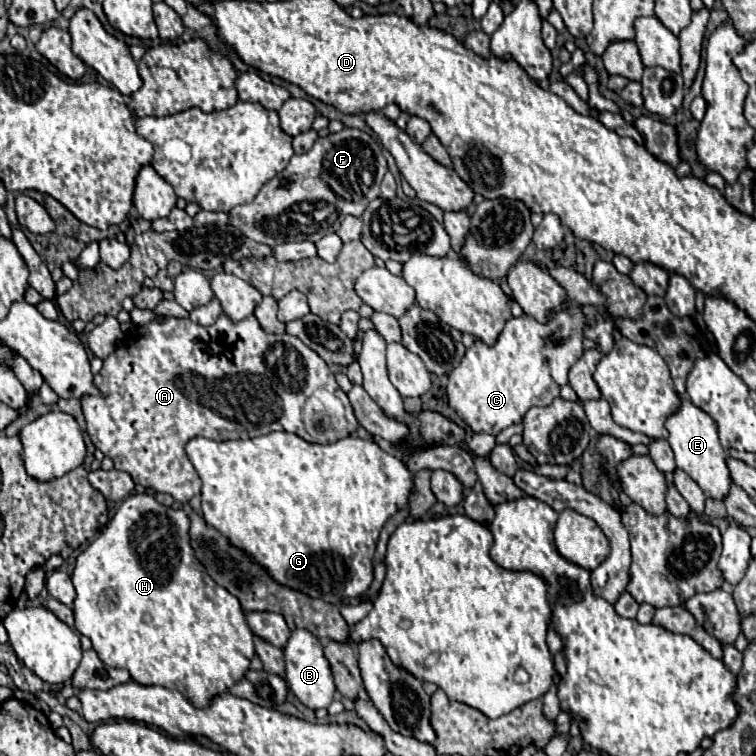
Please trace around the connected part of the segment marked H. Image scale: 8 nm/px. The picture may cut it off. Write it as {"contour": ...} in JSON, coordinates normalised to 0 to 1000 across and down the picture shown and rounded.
{"contour":[[[196,653],[169,656],[140,701],[101,738],[95,757],[101,778],[98,831],[122,847],[122,857],[140,881],[167,884],[183,905],[235,913],[257,934],[275,934],[286,918],[299,915],[325,892],[336,868],[336,852],[315,791],[288,775],[257,735],[249,706],[251,680],[254,672],[249,667],[238,675],[222,669],[220,688],[220,669],[209,667],[206,659]]]}

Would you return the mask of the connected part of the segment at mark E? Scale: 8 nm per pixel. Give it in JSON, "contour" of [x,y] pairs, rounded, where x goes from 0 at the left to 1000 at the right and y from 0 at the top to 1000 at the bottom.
{"contour":[[[902,529],[897,545],[881,556],[881,566],[886,571],[884,587],[889,590],[889,595],[894,601],[897,619],[905,622],[931,648],[931,653],[937,659],[958,661],[966,651],[968,632],[966,632],[966,622],[960,616],[963,598],[952,590],[950,566],[944,563],[944,556],[934,545],[923,542],[913,529]]]}

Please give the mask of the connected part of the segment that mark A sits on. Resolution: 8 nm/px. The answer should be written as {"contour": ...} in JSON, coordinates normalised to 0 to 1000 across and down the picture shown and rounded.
{"contour":[[[296,415],[280,431],[265,431],[265,429],[257,429],[249,421],[217,421],[214,426],[201,423],[193,431],[175,434],[164,444],[161,455],[138,476],[135,489],[130,492],[130,497],[124,497],[124,511],[132,516],[132,524],[108,524],[106,526],[108,529],[108,545],[111,545],[111,553],[114,553],[114,571],[122,582],[122,587],[124,587],[124,593],[132,593],[132,598],[138,603],[148,606],[148,611],[153,611],[151,619],[161,622],[161,624],[169,624],[180,640],[198,643],[206,651],[228,653],[230,661],[235,661],[235,664],[249,664],[254,656],[265,653],[265,646],[267,646],[267,638],[265,638],[257,616],[251,614],[251,608],[246,606],[246,598],[243,598],[243,590],[246,590],[249,582],[254,582],[257,577],[286,579],[286,582],[336,579],[336,577],[347,577],[347,574],[376,566],[378,571],[389,571],[389,574],[394,574],[397,579],[402,579],[407,585],[426,585],[429,579],[418,579],[418,577],[410,577],[405,571],[402,558],[399,558],[399,537],[407,529],[407,524],[413,524],[415,516],[421,516],[421,513],[431,513],[434,519],[447,519],[447,508],[444,508],[442,495],[437,492],[434,481],[415,463],[402,458],[394,447],[389,447],[384,442],[352,442],[341,431],[341,423],[336,418],[323,421],[320,426],[304,426],[304,421],[299,421]]]}

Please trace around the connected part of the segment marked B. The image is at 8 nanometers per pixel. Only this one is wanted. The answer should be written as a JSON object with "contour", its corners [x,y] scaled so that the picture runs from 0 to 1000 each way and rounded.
{"contour":[[[389,833],[378,857],[376,857],[376,873],[378,873],[378,902],[386,913],[386,918],[407,937],[421,939],[421,937],[434,937],[442,926],[444,905],[439,897],[437,878],[429,868],[429,857],[423,847],[407,836],[407,833]]]}

